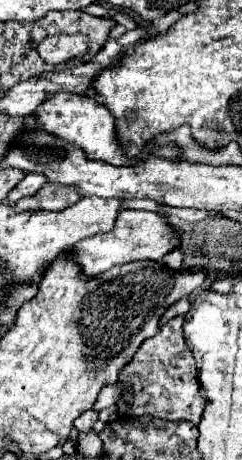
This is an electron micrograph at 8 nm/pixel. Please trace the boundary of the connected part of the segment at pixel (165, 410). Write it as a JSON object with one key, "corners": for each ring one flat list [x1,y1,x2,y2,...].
{"corners":[[173,318,169,320,155,338,145,340,139,346,139,352,133,356,133,360,121,370,119,382,133,384,133,394,135,400,131,406,125,404,121,398,117,402,119,414,129,414,129,416,141,416,149,414,153,418,163,418,163,420,187,420,193,422,195,426,201,420,201,414,205,410,205,396,199,388,199,378,197,378,197,368,195,360,191,356,191,350,185,346,183,338,183,318]]}

